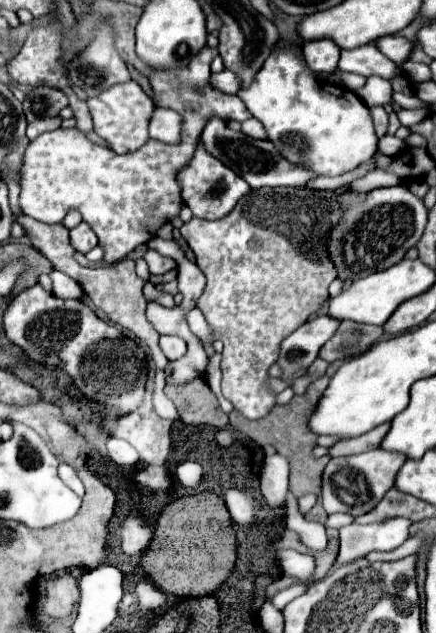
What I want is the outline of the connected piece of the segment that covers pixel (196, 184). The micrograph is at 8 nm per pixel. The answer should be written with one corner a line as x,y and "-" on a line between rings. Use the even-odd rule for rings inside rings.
198,145
192,161
178,173
178,181
182,187
182,199
190,207
194,217
210,219
210,221
226,217
234,209
238,199
250,191
250,185
246,185
242,177
238,177
232,169
228,169
218,159
210,157
202,145

